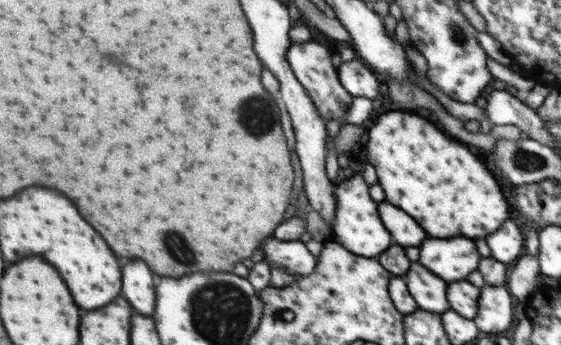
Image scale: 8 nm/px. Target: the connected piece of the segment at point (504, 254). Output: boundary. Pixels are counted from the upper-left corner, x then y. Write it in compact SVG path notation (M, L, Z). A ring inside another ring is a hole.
M513 218L507 220L507 224L503 224L503 228L499 228L499 232L495 232L495 236L487 236L485 242L489 244L491 256L505 264L517 260L519 254L523 252L523 234L517 228L517 224L513 222Z

